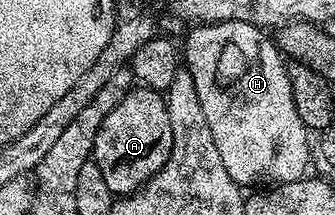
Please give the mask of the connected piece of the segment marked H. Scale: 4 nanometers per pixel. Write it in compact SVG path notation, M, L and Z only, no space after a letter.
M224 20L221 22L202 22L186 36L186 48L184 44L184 64L192 74L196 82L196 94L200 98L200 106L204 106L204 118L208 118L208 130L212 130L212 138L216 142L216 150L220 150L220 158L224 158L224 170L234 179L235 184L247 186L273 186L276 184L287 184L303 179L307 175L308 165L312 160L312 144L306 135L308 129L303 124L300 114L296 114L296 102L292 102L292 86L288 82L286 73L287 61L284 59L282 52L275 44L275 41L265 36L261 27L253 24L246 24L242 20Z

